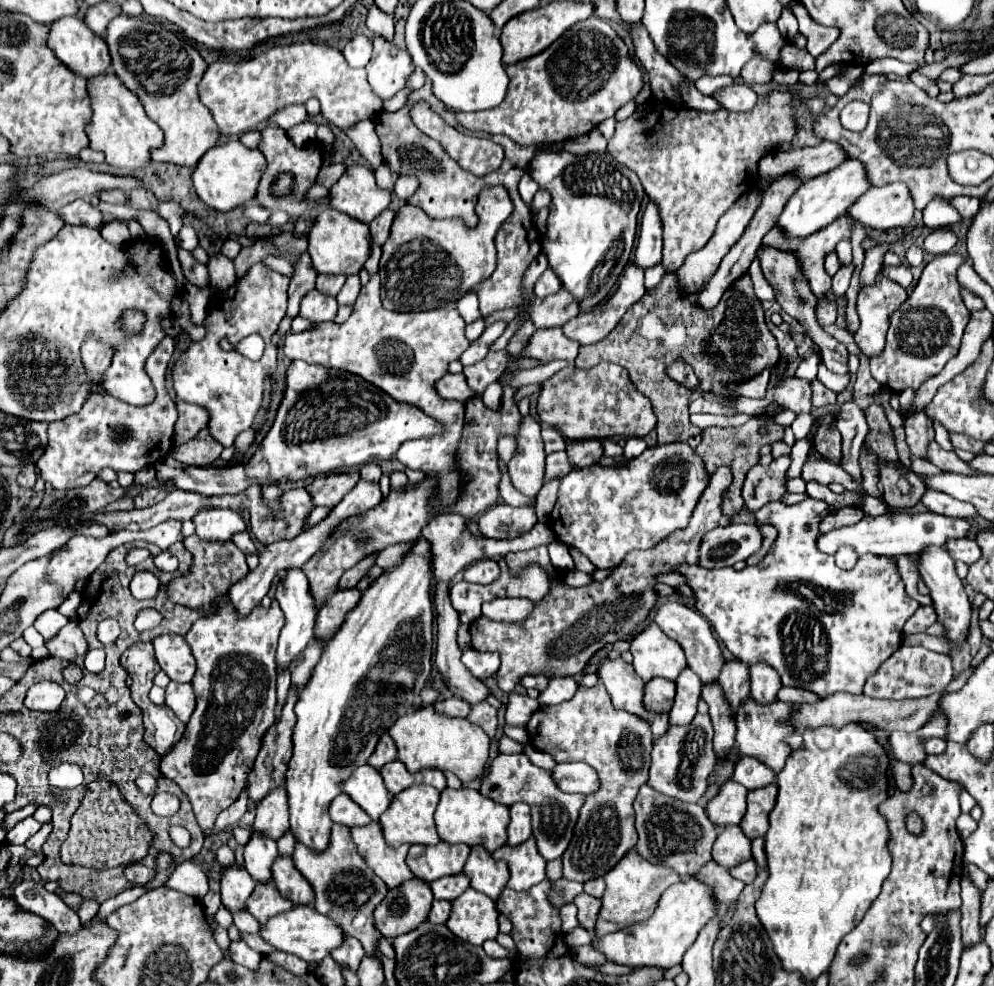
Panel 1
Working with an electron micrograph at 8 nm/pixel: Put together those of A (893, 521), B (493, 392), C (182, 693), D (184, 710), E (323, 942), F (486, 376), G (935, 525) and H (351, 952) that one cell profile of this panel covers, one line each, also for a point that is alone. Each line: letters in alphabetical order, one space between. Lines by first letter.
A G
B
C D
E
F
H

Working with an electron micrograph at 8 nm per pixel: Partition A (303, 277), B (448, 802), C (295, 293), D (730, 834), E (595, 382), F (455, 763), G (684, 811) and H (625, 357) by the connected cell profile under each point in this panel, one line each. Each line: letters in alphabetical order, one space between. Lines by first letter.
A C
B
D
E
F
G
H

